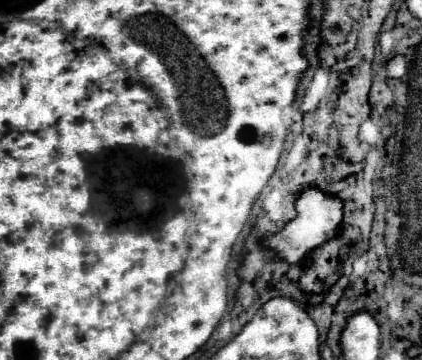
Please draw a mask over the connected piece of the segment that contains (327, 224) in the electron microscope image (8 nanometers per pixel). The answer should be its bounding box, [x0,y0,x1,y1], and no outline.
[265,187,343,263]

